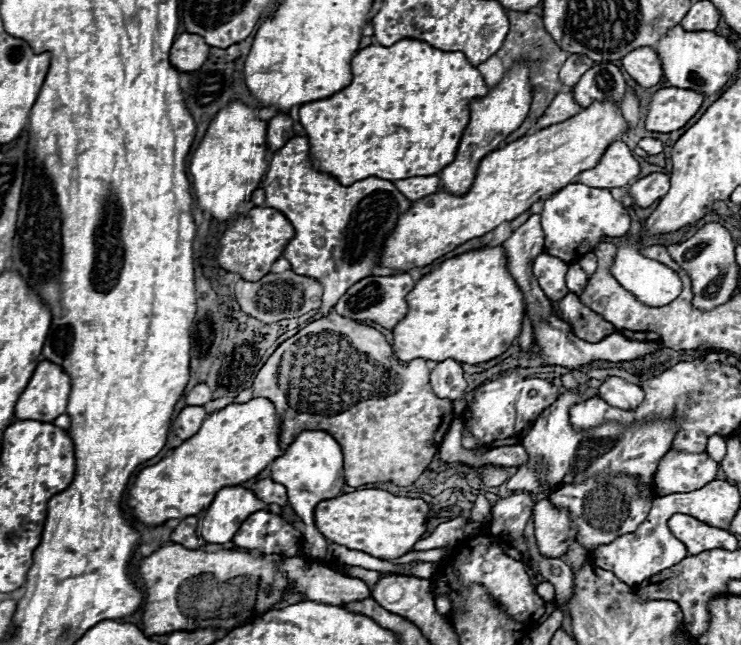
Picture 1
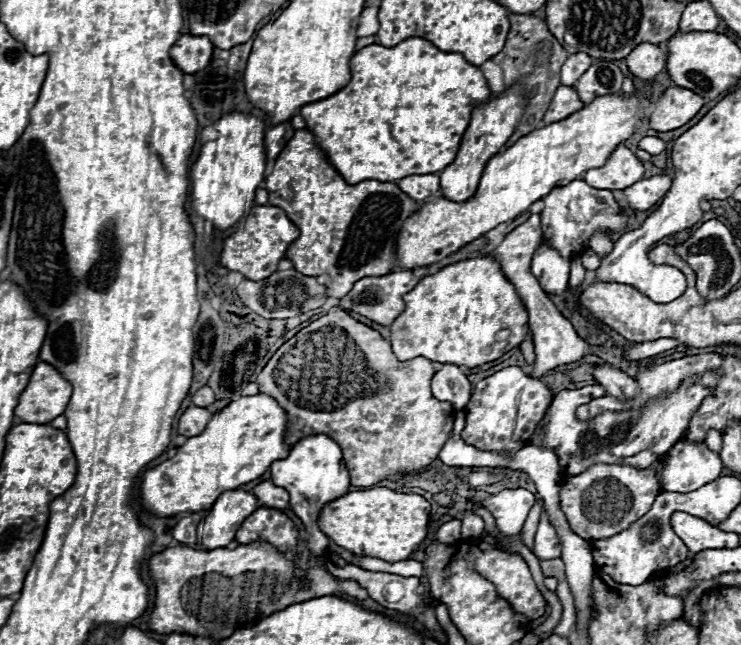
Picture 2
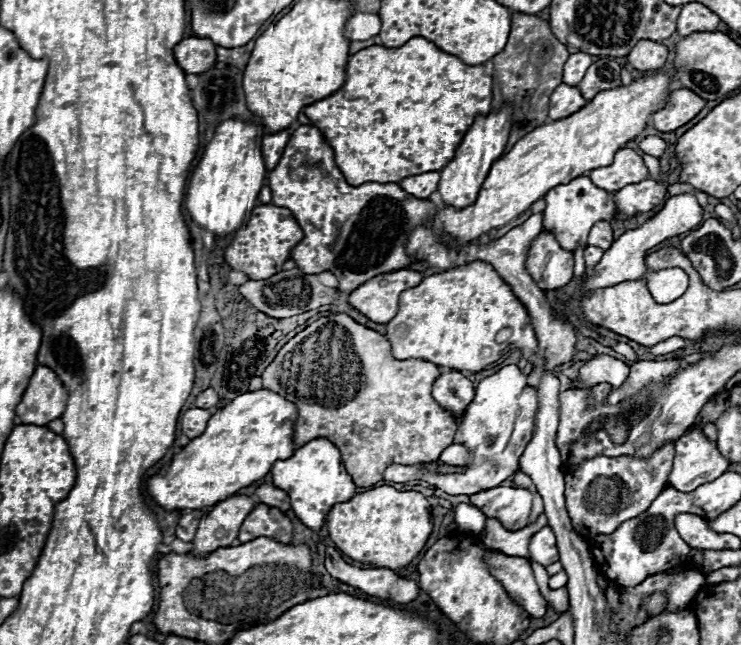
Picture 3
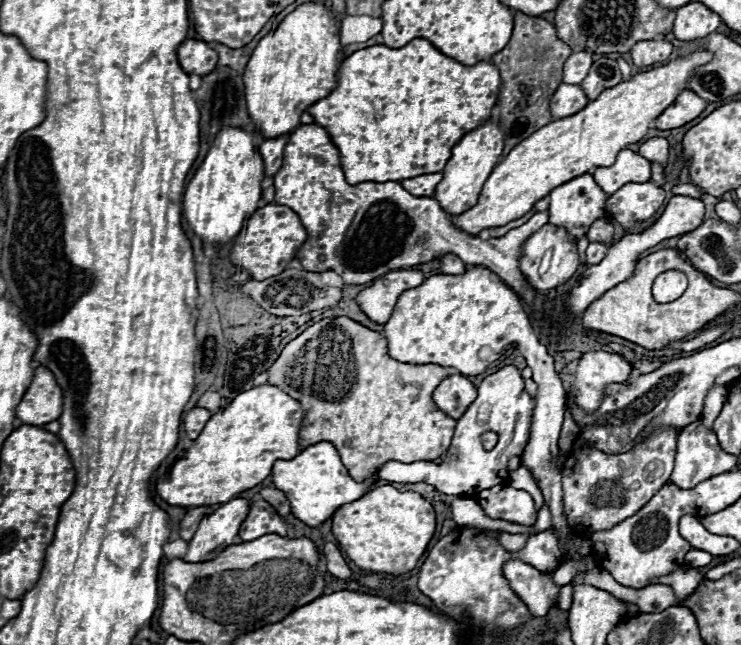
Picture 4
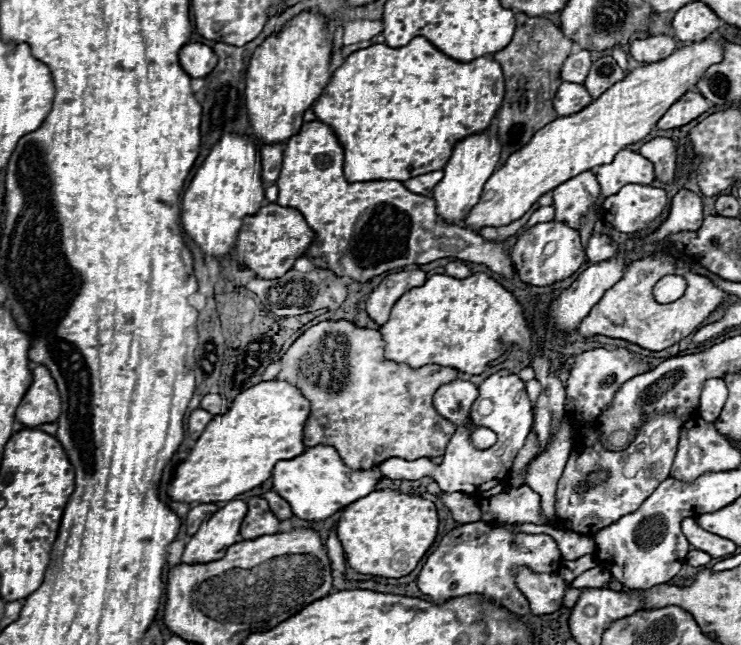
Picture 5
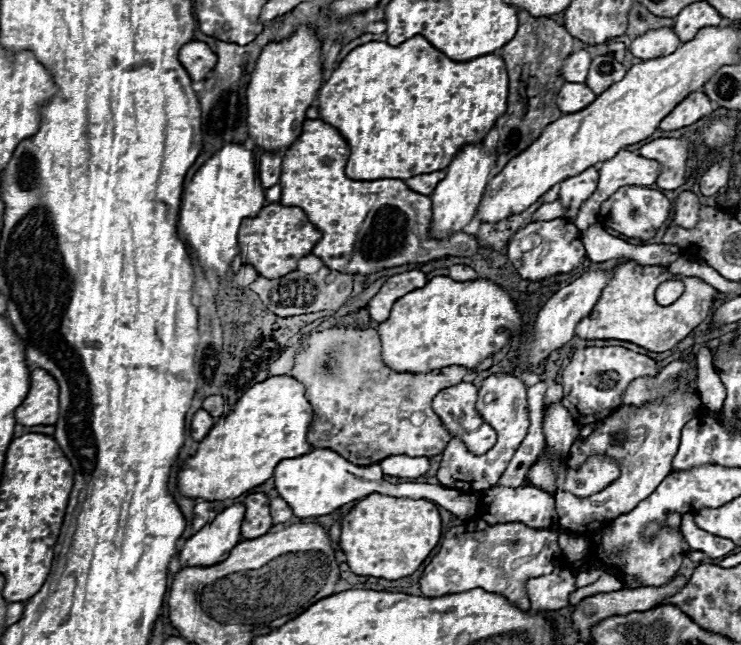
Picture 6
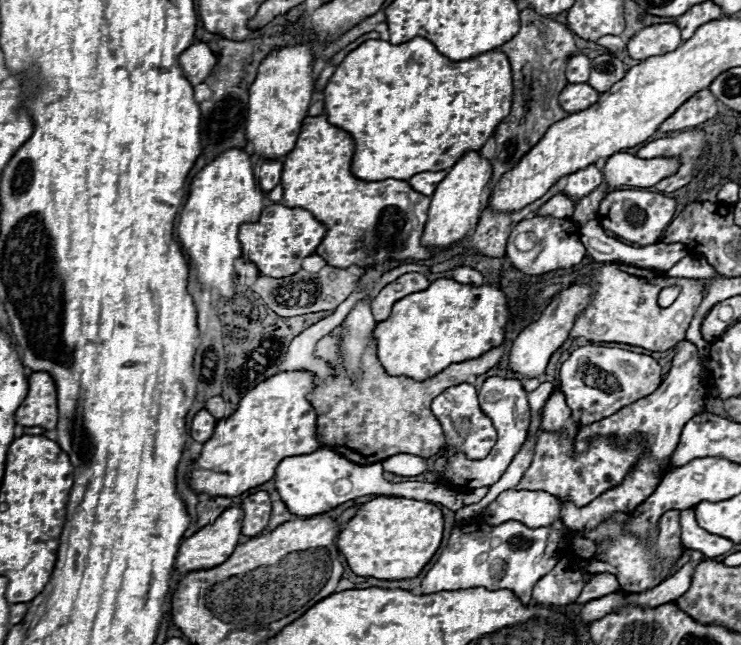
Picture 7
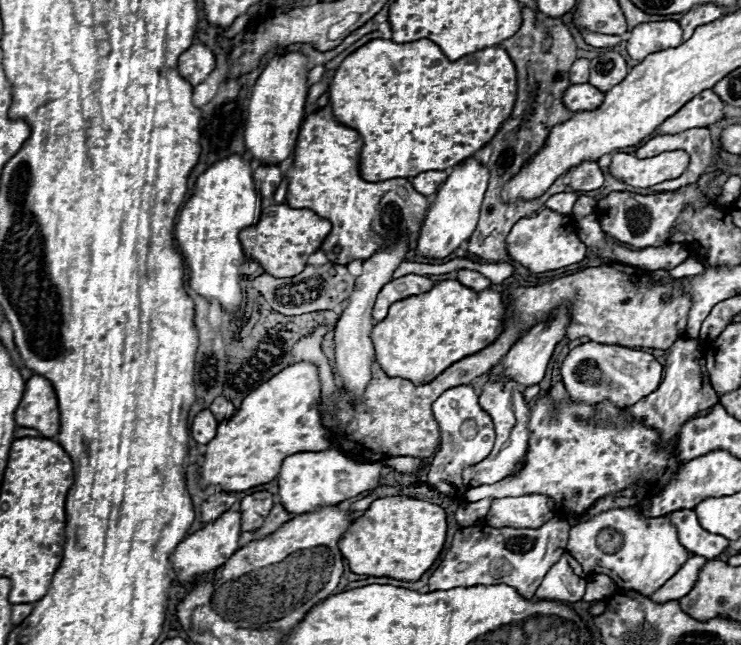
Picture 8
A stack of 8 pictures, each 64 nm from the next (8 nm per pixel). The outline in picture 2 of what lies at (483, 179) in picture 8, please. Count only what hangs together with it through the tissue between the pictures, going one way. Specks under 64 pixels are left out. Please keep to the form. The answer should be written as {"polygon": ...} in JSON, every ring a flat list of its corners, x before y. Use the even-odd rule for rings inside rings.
{"polygon":[[512,86,512,88,504,90,498,98,492,98,488,104,474,108,472,122,470,122,470,126,464,132,458,156,454,158,452,164,448,164,440,172,440,190,442,190,442,196,446,200,466,202,466,200,470,200,474,196,488,160,492,156,496,156,500,152,500,148,512,136,512,132,514,132,514,128,518,124,518,118,522,116,524,104,526,102,522,98,522,86]]}

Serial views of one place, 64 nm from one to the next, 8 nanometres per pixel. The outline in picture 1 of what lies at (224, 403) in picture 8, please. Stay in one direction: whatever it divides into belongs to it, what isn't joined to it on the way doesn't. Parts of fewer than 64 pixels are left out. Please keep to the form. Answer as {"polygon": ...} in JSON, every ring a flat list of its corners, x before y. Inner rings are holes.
{"polygon":[[198,384,188,396,186,396,186,404,188,406,204,406,206,402,212,400,212,392,206,384]]}

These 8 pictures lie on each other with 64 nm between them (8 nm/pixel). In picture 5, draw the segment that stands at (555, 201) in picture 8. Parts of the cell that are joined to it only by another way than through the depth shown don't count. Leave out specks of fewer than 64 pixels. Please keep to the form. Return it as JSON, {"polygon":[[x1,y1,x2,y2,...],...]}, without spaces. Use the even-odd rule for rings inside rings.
{"polygon":[[542,206,542,208,538,208,538,210,530,216,530,220,528,220,528,224,526,224,524,230,528,230,530,226,534,226,534,224,538,224,538,222,552,222,552,220,554,220,554,214,556,214,554,206]]}

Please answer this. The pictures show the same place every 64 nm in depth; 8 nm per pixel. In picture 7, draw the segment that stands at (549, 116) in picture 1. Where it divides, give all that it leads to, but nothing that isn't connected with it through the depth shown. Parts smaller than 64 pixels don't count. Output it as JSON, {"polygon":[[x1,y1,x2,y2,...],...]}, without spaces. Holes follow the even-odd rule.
{"polygon":[[568,84,562,92,560,92,560,106,574,114,580,110,590,108,592,104,596,104,600,98,600,92,596,92,590,84]]}

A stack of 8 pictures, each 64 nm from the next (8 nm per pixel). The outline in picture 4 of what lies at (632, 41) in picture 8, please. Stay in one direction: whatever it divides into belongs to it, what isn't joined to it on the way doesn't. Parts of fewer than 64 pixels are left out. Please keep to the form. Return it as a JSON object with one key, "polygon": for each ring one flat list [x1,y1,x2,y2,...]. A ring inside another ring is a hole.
{"polygon":[[642,40,636,42,630,50,632,62,636,66,650,66,650,64,660,64,670,58,672,44,668,40]]}

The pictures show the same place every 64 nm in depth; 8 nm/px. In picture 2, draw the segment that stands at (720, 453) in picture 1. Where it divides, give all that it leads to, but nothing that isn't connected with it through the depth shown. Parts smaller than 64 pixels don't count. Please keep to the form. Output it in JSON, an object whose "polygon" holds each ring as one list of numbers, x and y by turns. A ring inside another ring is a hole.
{"polygon":[[708,430,706,432,706,444,710,446,710,450,714,450,716,454,720,454,720,450,722,450,722,436,720,436,720,432,718,430]]}

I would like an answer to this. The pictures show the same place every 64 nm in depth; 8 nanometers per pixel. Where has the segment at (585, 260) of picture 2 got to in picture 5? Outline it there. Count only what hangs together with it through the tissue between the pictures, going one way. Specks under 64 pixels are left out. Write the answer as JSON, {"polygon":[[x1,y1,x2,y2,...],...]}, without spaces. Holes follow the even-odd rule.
{"polygon":[[592,234,588,240,588,246,586,246,586,256,590,262,610,260,618,252,620,252,620,244,604,234]]}

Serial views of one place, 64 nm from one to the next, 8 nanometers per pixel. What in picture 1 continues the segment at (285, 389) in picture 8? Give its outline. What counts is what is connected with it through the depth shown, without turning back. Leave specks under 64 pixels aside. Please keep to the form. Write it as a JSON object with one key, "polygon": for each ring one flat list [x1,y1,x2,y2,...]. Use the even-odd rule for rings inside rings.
{"polygon":[[252,398,244,404,228,404,212,412,202,428,184,440,172,456,144,468,128,494,134,518,142,524,164,524,172,518,188,518,206,510,216,492,226,486,238,486,258,476,270,462,284,452,278,444,280,418,268,398]]}

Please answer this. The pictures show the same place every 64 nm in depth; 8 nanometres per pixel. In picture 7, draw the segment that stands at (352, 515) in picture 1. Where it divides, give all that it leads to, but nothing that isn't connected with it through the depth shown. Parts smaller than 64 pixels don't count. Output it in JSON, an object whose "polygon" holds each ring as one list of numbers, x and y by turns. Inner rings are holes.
{"polygon":[[378,496,362,504,356,516,338,534,338,548,352,572,358,576,374,576,378,580,410,580,416,578,432,560,440,548,442,534,444,518,436,504,398,496]]}

